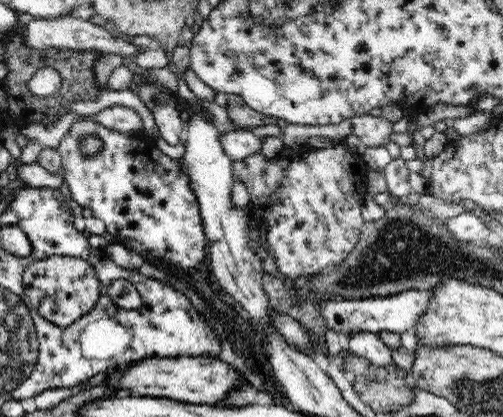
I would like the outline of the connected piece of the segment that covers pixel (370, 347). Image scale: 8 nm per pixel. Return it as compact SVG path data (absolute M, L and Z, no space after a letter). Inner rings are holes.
M366 331L350 334L348 338L349 350L356 356L365 358L373 366L391 366L394 368L392 349L382 342L379 335Z

